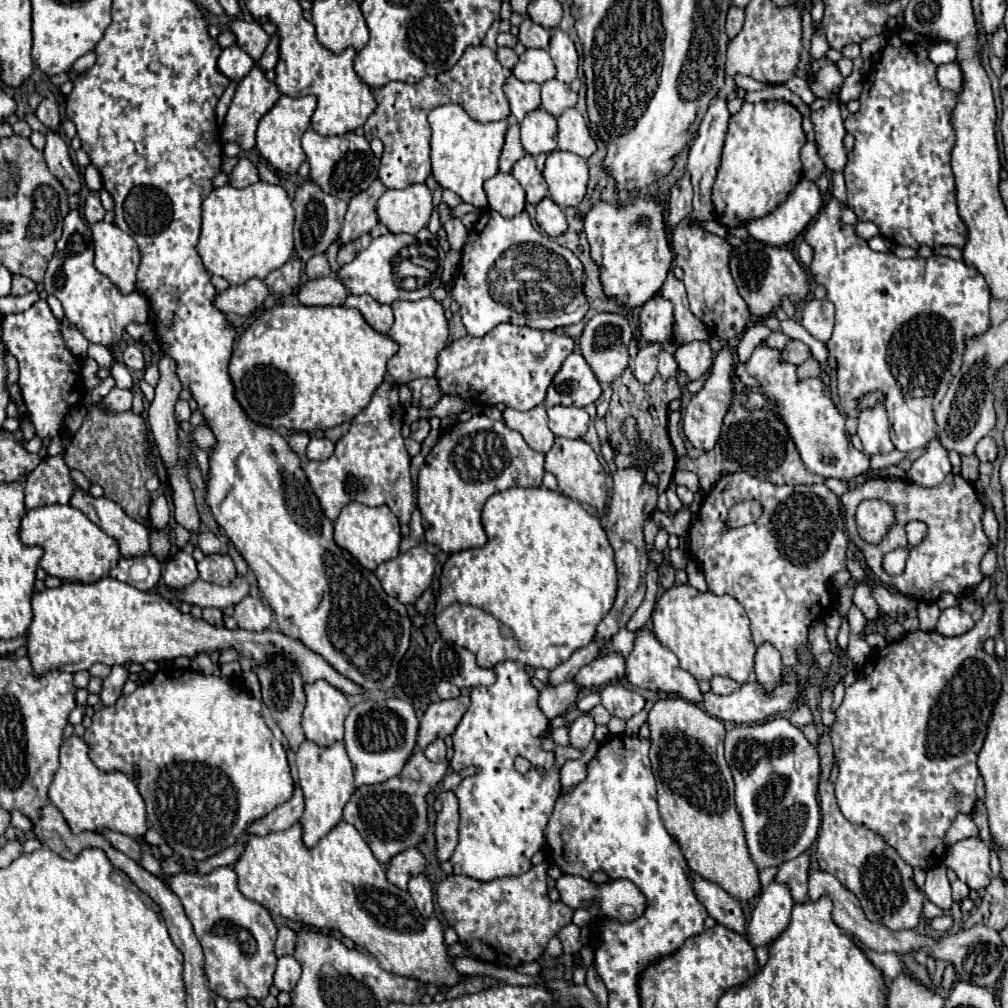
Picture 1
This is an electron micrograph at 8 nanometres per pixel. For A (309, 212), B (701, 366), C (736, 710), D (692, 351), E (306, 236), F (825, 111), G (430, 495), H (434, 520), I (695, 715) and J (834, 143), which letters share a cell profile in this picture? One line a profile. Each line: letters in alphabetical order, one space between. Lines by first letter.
A E
B D
C
F J
G H
I

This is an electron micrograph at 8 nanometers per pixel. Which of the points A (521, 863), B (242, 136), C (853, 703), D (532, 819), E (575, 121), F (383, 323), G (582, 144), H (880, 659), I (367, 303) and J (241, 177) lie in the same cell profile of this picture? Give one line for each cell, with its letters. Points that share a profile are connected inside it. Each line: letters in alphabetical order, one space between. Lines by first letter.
A D
B
C H
E G
F I
J

